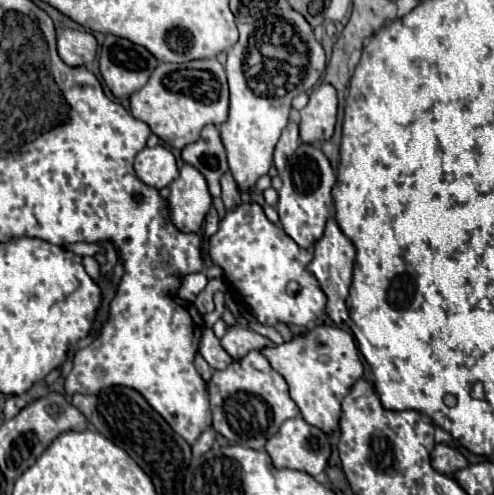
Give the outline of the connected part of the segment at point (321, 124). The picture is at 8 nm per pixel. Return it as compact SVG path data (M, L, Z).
M319 84L311 96L309 104L301 110L299 136L305 144L323 144L331 140L337 124L337 94L329 84Z

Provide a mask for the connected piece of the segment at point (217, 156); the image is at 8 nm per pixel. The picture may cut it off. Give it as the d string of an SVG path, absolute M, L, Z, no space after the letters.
M213 124L205 126L199 140L181 150L181 160L195 166L205 176L213 198L221 196L219 180L225 172L229 172L229 166L227 166L225 146L217 126Z

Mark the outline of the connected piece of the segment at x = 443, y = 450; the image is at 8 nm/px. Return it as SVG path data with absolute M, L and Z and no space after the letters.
M437 444L435 450L433 450L433 458L431 458L431 466L445 474L445 476L453 476L457 470L465 468L469 462L465 460L465 456L457 450L457 448L451 448L447 444Z

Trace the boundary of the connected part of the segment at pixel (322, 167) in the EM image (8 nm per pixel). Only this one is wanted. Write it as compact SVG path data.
M301 144L289 158L285 170L281 172L281 180L283 188L279 190L279 204L277 204L281 226L301 248L311 250L313 244L323 236L325 224L331 218L333 210L331 188L335 184L335 172L325 154L317 146Z

